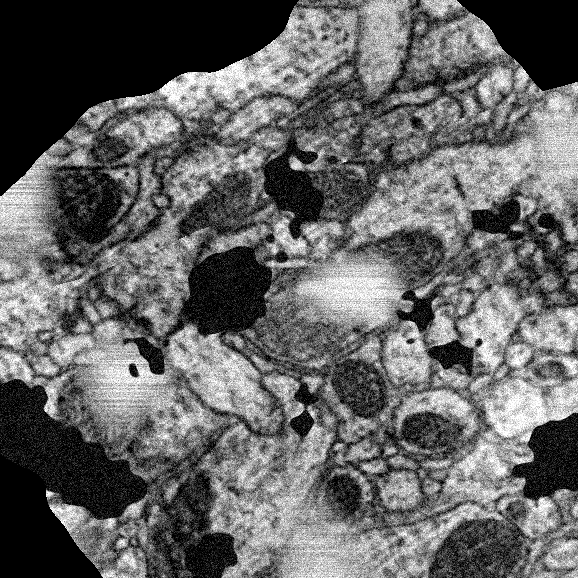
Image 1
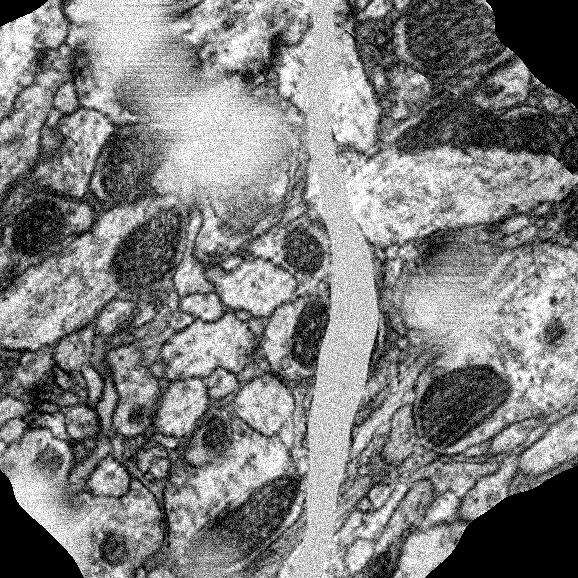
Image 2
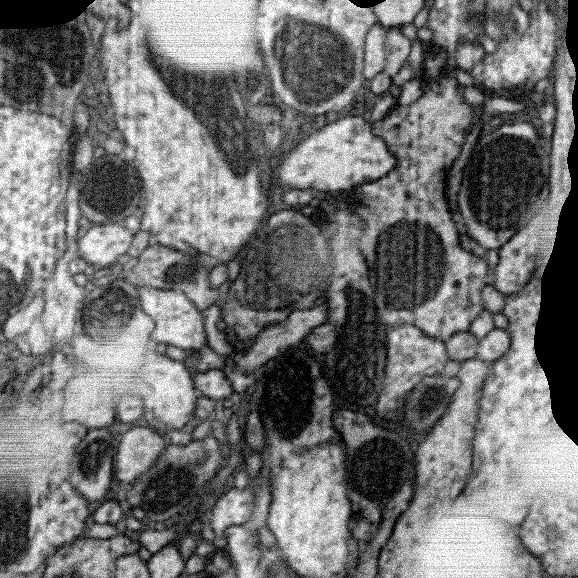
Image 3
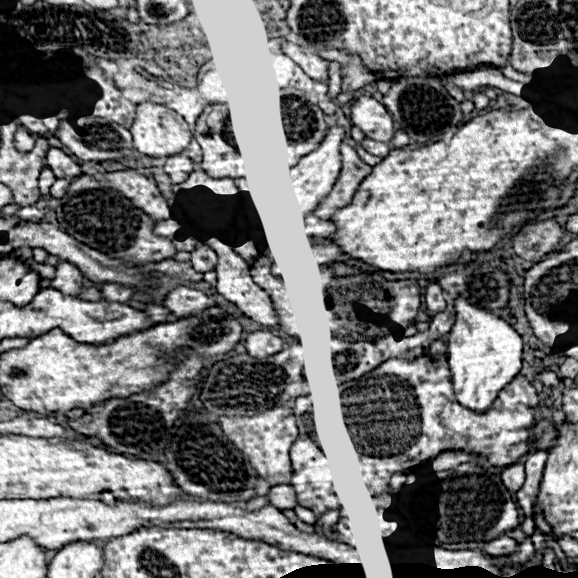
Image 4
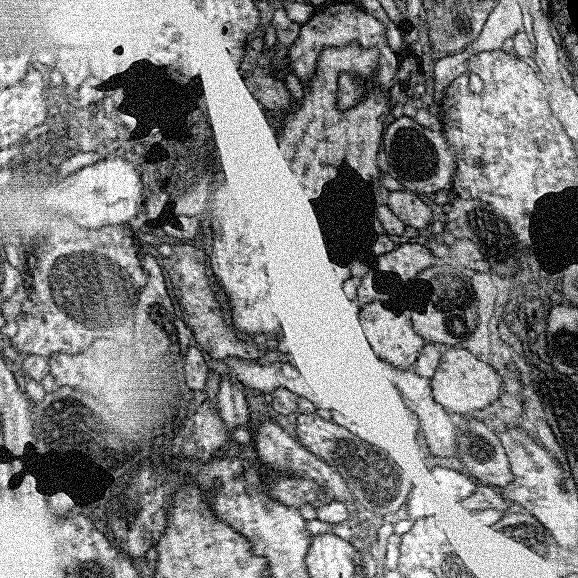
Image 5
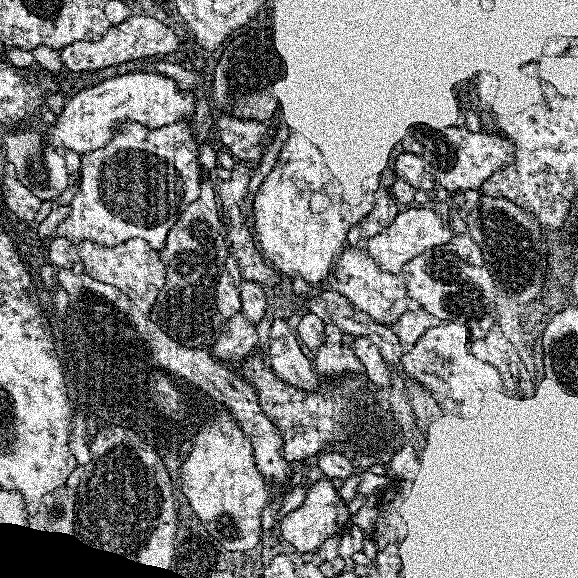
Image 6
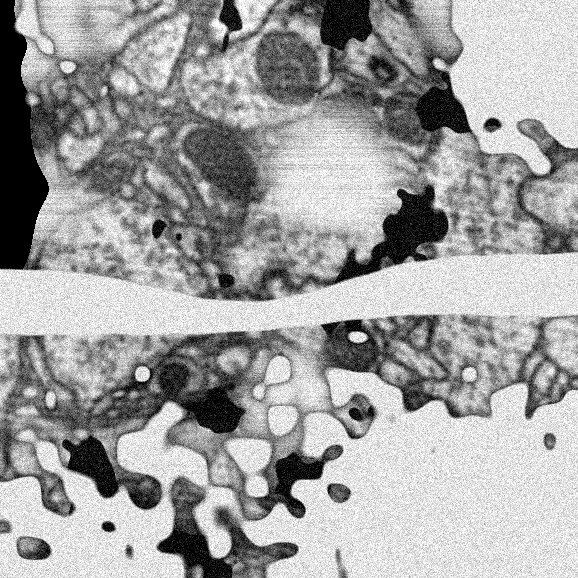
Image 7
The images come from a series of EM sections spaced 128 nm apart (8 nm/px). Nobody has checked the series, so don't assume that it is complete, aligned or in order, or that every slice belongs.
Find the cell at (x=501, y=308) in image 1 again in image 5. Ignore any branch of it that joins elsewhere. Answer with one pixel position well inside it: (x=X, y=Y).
(x=389, y=332)

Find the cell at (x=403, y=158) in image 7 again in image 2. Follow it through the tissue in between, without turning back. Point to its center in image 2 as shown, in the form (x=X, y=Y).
(x=166, y=179)

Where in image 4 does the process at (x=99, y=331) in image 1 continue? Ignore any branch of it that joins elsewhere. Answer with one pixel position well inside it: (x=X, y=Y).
(x=569, y=369)

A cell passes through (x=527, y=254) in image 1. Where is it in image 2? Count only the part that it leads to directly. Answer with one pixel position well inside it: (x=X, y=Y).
(x=136, y=389)

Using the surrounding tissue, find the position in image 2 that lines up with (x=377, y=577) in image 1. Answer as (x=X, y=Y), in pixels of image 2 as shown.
(x=513, y=321)

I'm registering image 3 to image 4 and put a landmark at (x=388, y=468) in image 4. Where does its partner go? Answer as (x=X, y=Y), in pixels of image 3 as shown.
(x=456, y=254)

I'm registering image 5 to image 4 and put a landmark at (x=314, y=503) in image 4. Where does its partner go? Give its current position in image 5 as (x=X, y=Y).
(x=27, y=349)

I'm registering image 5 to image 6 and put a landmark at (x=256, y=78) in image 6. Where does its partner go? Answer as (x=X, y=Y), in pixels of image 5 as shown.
(x=189, y=159)

